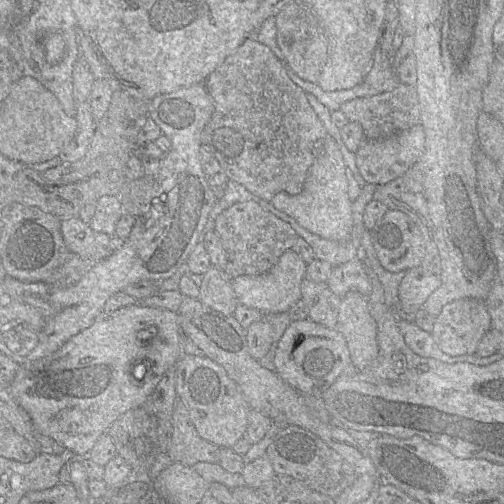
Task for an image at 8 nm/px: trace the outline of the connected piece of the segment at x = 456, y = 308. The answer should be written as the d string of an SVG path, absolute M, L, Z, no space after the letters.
M461 298L445 305L436 317L432 336L439 348L450 356L475 354L477 346L491 329L491 317L485 301Z

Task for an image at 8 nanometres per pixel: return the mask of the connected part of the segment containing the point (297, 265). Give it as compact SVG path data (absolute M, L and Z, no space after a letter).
M291 249L281 255L267 272L255 276L240 275L231 279L238 303L256 309L264 314L278 314L289 311L301 299L301 283L308 264Z

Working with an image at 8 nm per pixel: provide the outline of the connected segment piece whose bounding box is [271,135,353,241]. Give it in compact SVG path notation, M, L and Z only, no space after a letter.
M329 135L317 157L302 191L297 195L277 193L271 200L273 206L294 218L301 227L323 238L343 241L349 238L353 226L353 201L349 197L347 165L338 143Z

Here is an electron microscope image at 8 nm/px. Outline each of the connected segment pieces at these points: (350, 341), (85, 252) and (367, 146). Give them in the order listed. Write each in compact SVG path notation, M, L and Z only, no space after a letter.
M357 291L348 292L339 308L335 329L346 340L351 365L364 370L378 357L378 327L369 310L368 297Z
M76 217L62 219L60 227L65 246L83 257L102 260L114 251L118 243L115 236L96 232Z
M418 123L390 137L366 139L356 152L356 167L366 184L385 184L405 174L419 160L424 149L425 132Z

